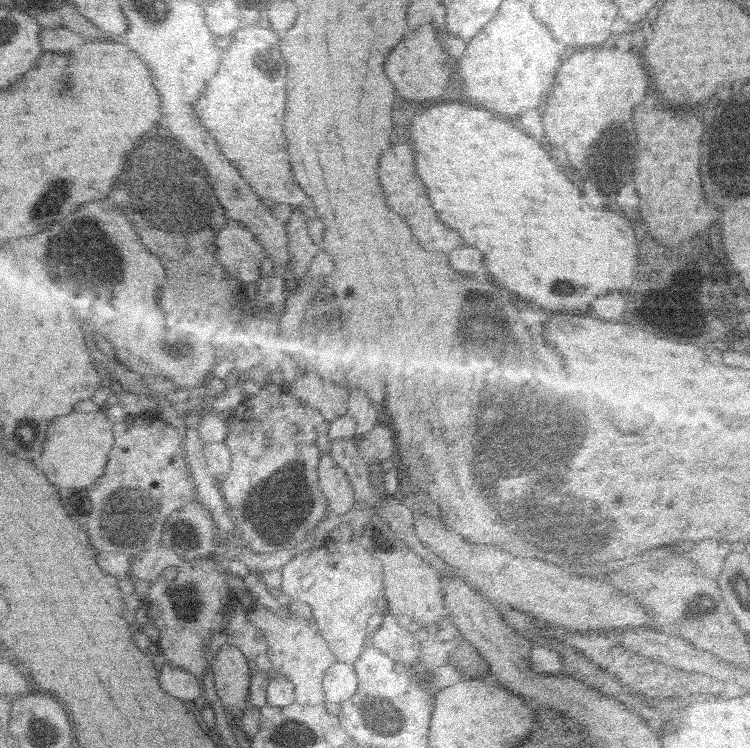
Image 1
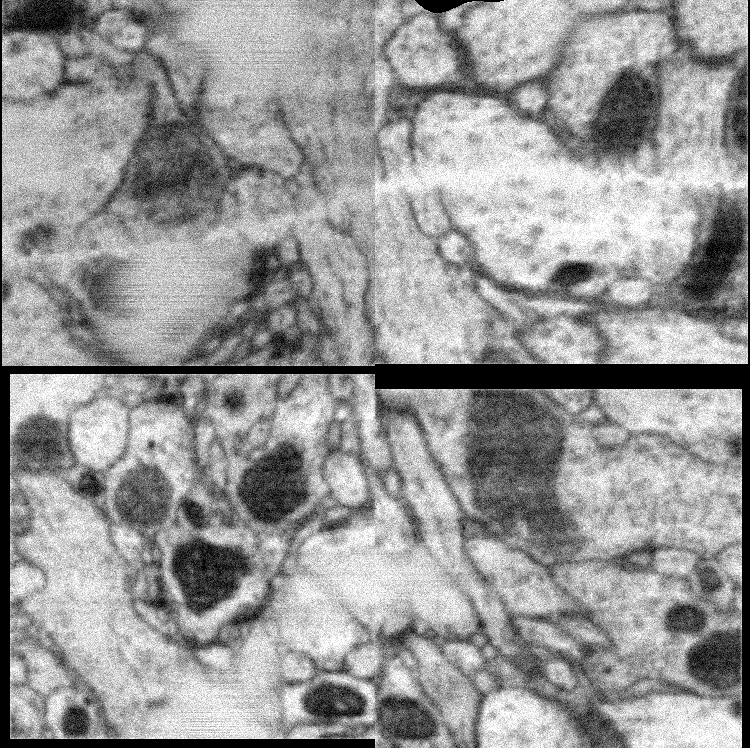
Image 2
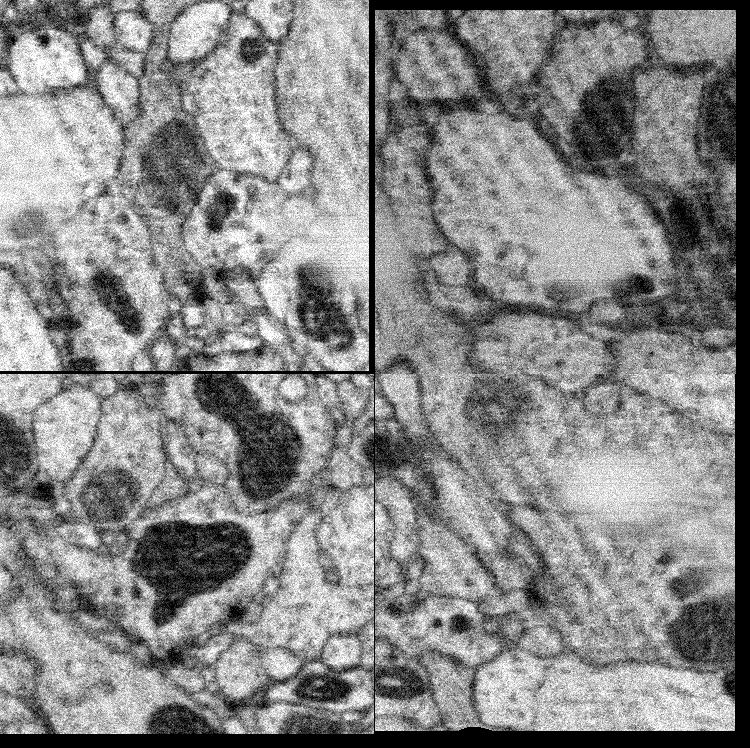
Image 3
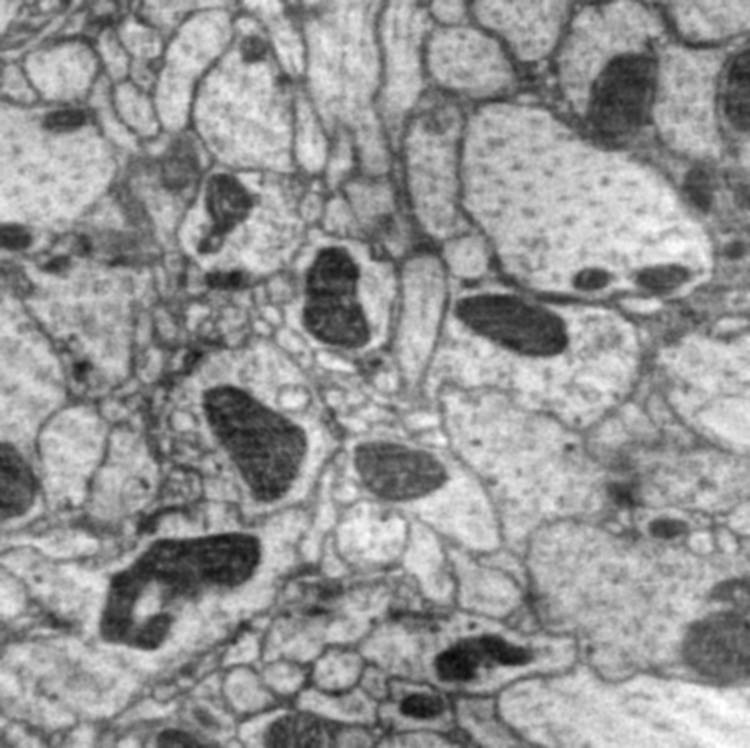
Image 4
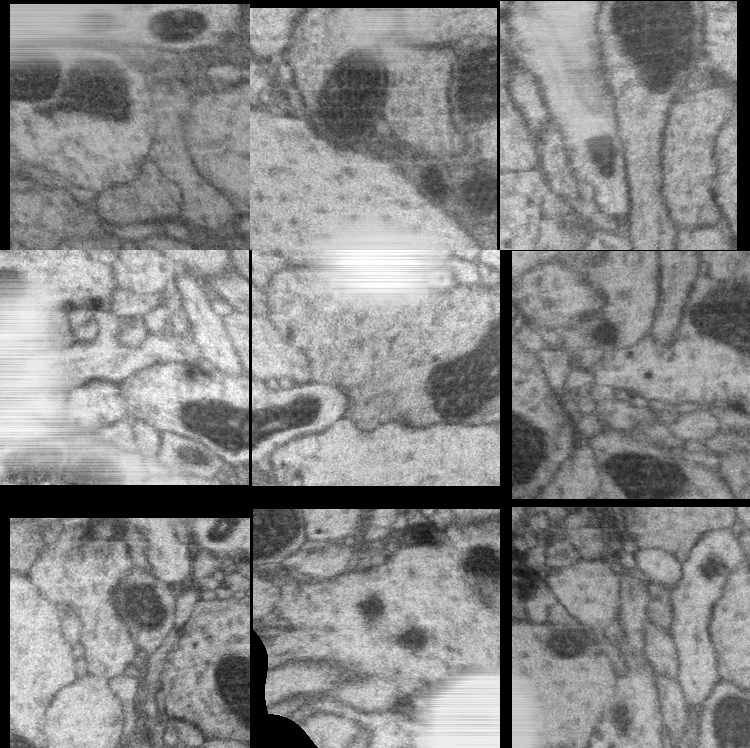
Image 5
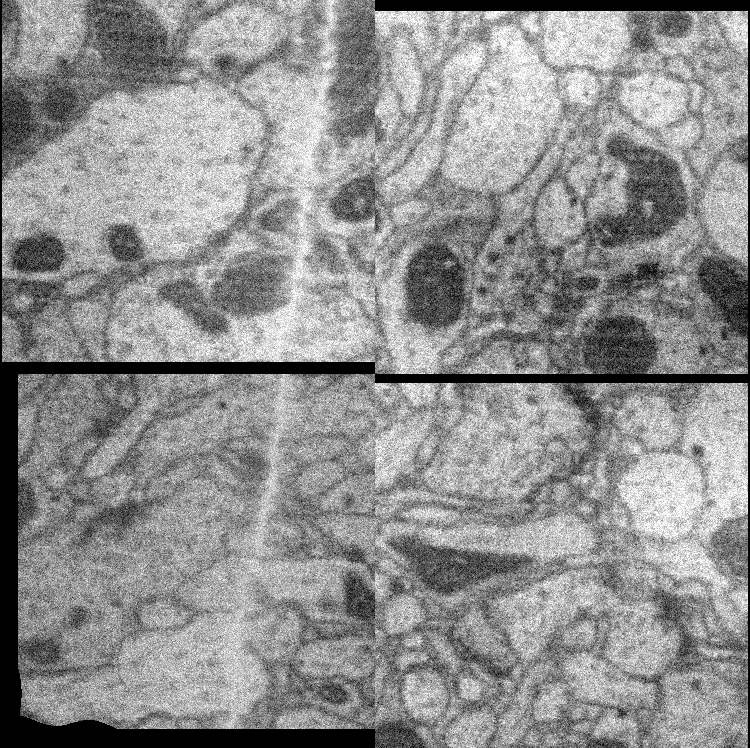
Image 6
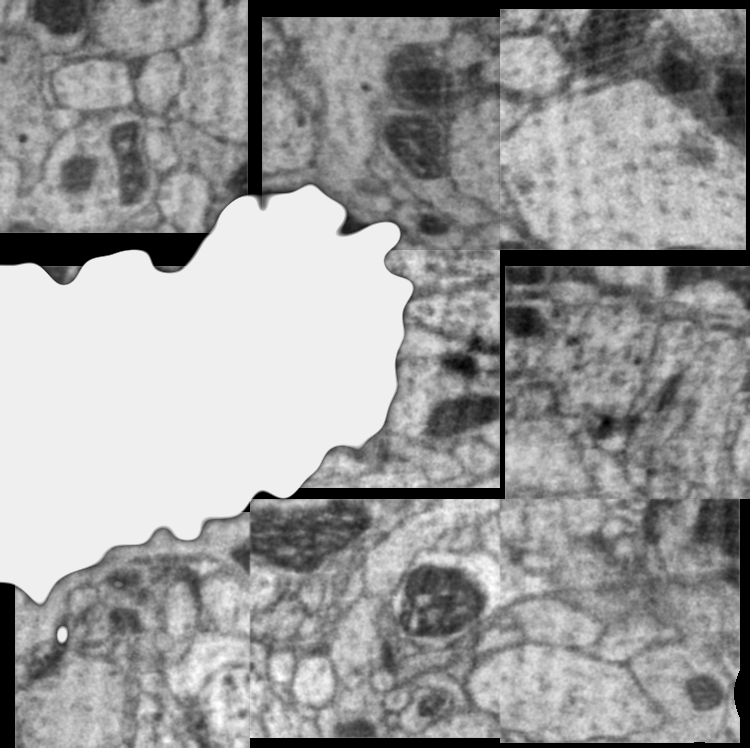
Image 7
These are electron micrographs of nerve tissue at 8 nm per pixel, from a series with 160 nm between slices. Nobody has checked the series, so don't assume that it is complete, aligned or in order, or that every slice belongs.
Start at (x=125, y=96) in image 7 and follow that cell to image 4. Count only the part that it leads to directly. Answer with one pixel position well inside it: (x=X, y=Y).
(x=64, y=72)

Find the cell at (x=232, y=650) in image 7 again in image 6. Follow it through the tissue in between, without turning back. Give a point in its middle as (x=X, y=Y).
(x=591, y=679)

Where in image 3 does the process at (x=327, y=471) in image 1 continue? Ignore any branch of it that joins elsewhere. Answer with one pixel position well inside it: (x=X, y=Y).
(x=344, y=474)

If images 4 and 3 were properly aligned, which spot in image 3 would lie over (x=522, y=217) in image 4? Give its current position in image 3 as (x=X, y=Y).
(x=507, y=226)

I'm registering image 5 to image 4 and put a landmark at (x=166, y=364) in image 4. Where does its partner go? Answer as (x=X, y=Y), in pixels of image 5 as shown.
(x=171, y=628)

